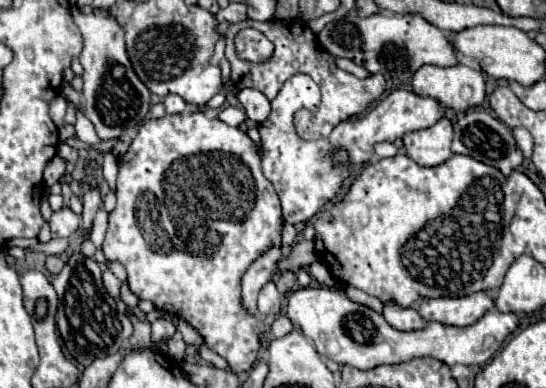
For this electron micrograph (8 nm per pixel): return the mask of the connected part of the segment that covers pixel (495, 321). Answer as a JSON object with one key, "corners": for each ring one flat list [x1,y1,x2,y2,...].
{"corners":[[307,287,293,291,287,303,287,317,303,331,307,339,313,341,321,357,363,371,375,369,379,365,407,363,417,357,433,357,447,365,485,365,501,347,505,337,517,327,517,315,491,309,469,327,453,327,429,321,423,329,399,331,393,329,381,313,351,301,345,291,335,287]]}

